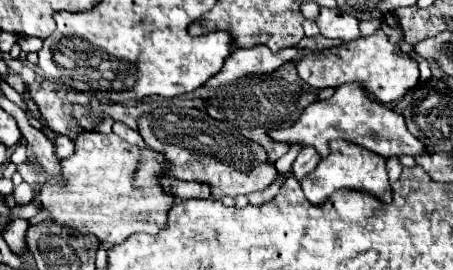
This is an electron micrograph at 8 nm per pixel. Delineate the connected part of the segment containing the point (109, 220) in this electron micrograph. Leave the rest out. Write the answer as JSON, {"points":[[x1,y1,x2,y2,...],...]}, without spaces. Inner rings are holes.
{"points":[[80,133,76,135,76,153,60,161,60,177,48,177,44,185,34,191,34,201,40,203,56,225,70,227,84,235,96,235,100,243,124,243,134,233,158,233,166,225,166,213,176,203,176,197,162,191,156,177,164,173,162,155,152,149,132,147,118,135,100,133]]}

